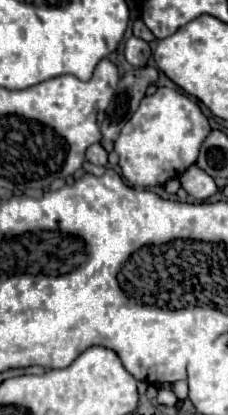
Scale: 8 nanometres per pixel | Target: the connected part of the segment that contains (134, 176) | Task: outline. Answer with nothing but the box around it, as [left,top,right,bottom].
[114,87,210,187]

